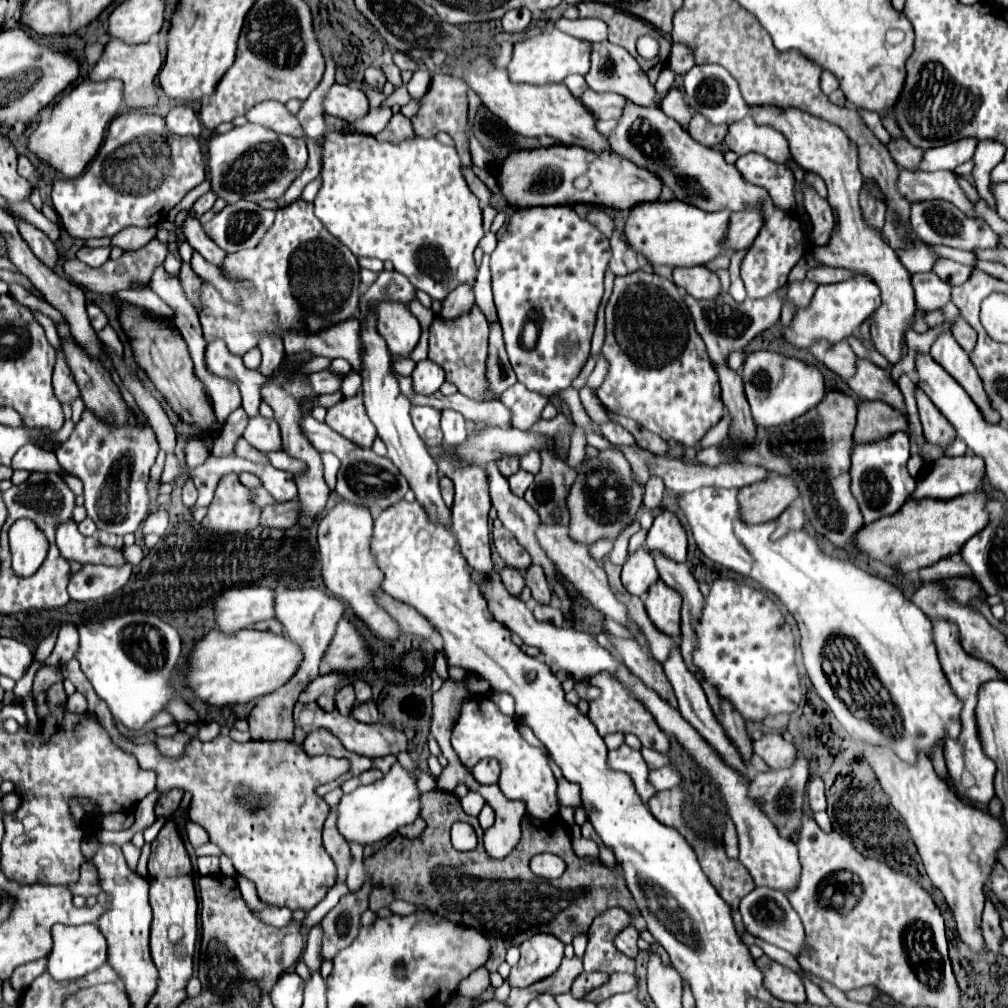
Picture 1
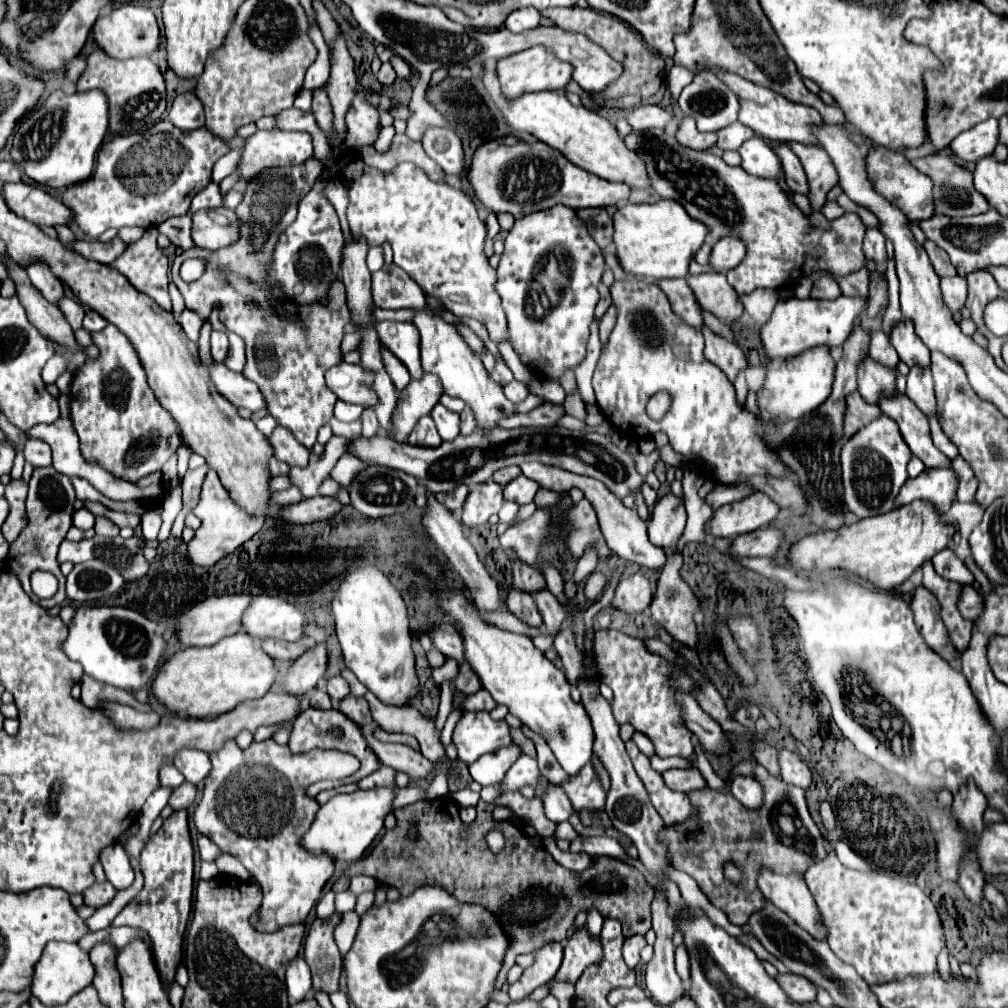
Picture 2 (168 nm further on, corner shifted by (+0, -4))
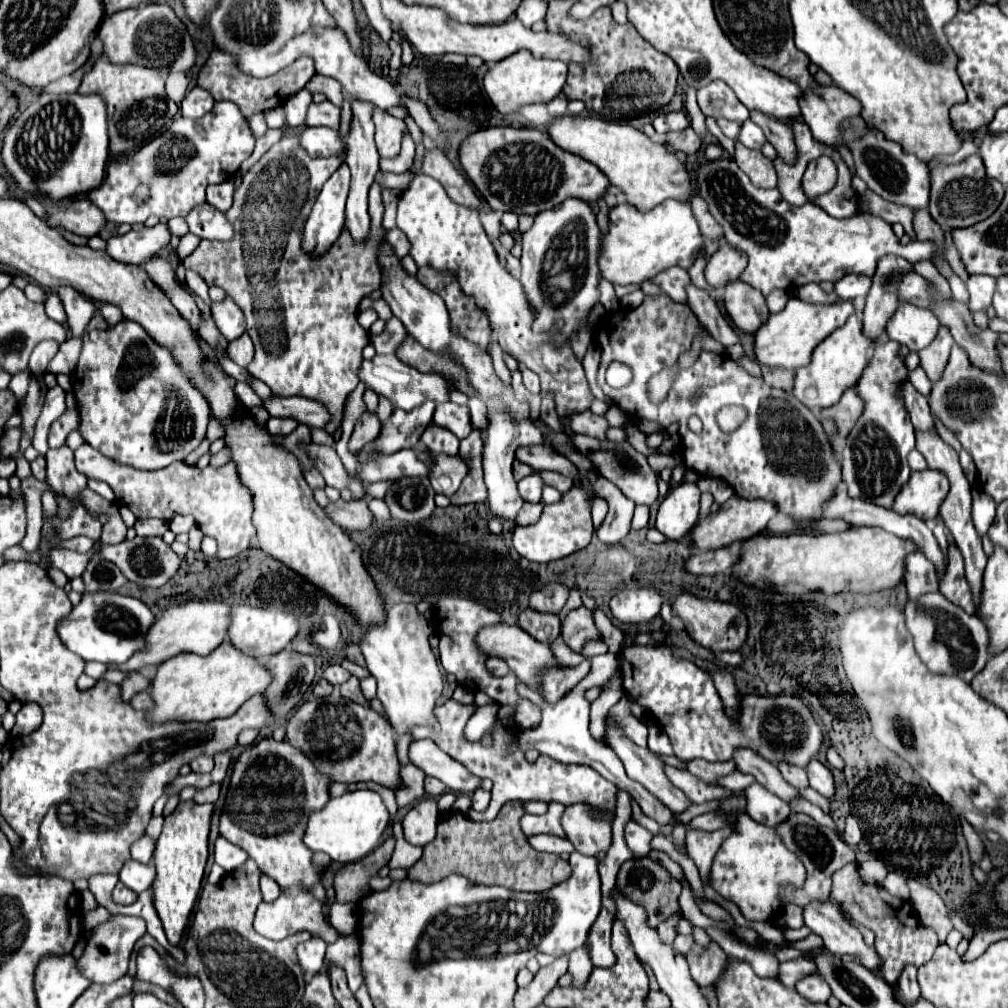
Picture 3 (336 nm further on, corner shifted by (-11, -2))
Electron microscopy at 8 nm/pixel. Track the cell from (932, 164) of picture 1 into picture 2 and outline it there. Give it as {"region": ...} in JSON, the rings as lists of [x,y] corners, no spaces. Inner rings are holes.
{"region":[[[988,119],[984,123],[978,123],[976,127],[972,127],[972,131],[960,133],[950,143],[948,149],[962,163],[976,163],[994,151],[996,131],[998,131],[998,121]]]}

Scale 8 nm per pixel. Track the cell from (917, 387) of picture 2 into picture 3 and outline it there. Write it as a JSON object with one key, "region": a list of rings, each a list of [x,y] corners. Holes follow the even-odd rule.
{"region":[[[941,325],[935,341],[931,341],[931,345],[927,345],[925,349],[919,351],[921,367],[925,369],[925,373],[927,373],[927,377],[929,377],[931,381],[939,379],[939,373],[943,373],[953,343],[955,343],[955,341],[953,341],[951,331]]]}

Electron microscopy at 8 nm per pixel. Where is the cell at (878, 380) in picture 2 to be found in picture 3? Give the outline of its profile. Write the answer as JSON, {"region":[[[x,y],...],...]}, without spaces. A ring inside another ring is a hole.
{"region":[[[905,383],[899,391],[899,395],[903,397],[905,401],[905,407],[909,411],[909,417],[911,417],[911,423],[915,427],[915,431],[935,431],[935,423],[933,423],[933,415],[929,411],[929,405],[927,405],[927,399],[915,391],[915,387],[911,383]]]}

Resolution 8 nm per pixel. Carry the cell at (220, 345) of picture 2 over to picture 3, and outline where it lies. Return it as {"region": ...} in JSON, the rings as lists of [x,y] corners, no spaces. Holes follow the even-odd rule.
{"region":[[[225,297],[219,303],[211,303],[211,317],[219,331],[229,339],[237,339],[245,333],[245,317],[239,305],[231,297]]]}

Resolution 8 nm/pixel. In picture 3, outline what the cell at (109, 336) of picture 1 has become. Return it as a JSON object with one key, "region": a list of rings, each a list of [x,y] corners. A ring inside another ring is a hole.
{"region":[[[123,319],[111,331],[87,331],[83,335],[79,363],[71,373],[71,385],[81,415],[81,437],[109,459],[137,469],[163,469],[175,461],[183,461],[205,439],[211,419],[207,399],[195,389],[187,375],[171,351],[155,343],[135,321]]]}

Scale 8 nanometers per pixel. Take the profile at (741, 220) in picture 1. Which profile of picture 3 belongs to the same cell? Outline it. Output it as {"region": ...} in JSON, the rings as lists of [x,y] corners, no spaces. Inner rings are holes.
{"region":[[[723,243],[717,253],[709,259],[707,267],[705,267],[705,279],[711,287],[721,289],[725,287],[729,281],[739,279],[741,271],[745,269],[747,259],[743,253],[739,253],[739,249]]]}

